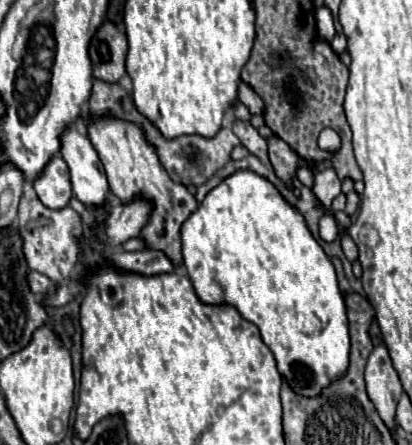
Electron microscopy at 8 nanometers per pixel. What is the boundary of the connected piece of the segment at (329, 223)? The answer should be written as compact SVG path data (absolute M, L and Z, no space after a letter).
M328 210L328 212L324 214L324 218L320 220L320 236L322 236L322 240L332 242L332 240L336 238L336 234L338 234L338 230L336 230L336 220L334 220L334 216L332 216L332 210Z

